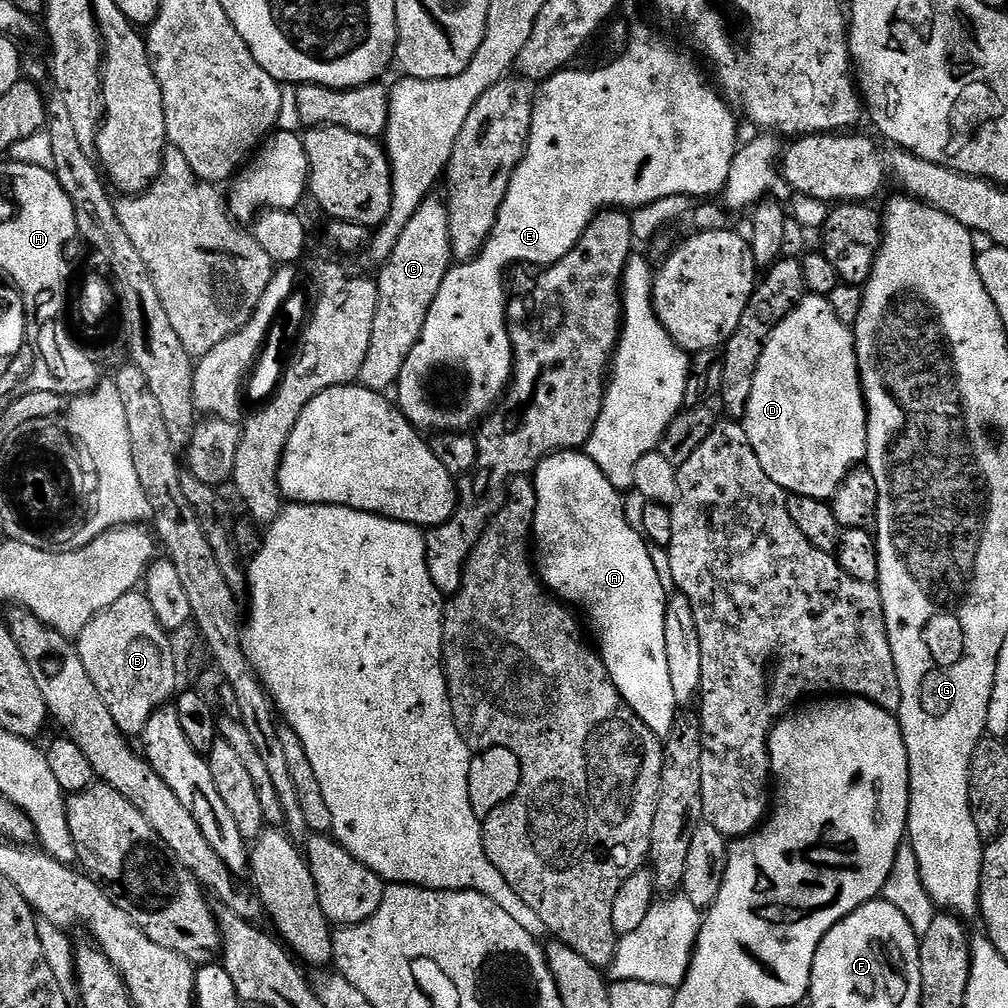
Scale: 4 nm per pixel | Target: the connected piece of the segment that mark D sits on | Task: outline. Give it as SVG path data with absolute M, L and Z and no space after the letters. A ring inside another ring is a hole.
M805 295L804 301L770 334L762 350L758 370L754 374L754 390L750 390L750 402L746 406L742 423L746 430L746 438L750 438L750 446L754 446L754 454L758 454L758 462L762 462L762 470L766 470L766 474L770 474L770 478L774 478L774 482L778 482L780 488L794 496L831 501L840 489L842 481L852 473L852 469L865 463L868 455L868 408L864 404L864 391L860 389L856 337L853 329L835 314L829 297Z

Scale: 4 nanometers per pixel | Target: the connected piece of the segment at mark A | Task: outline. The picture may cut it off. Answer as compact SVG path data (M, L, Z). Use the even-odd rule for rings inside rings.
M587 451L553 452L536 467L534 483L536 513L532 530L534 548L538 553L538 575L544 587L565 605L588 611L588 620L596 631L595 643L599 654L620 692L620 698L632 707L634 714L655 736L667 738L678 715L674 690L670 687L670 669L666 663L669 593L662 578L658 578L658 570L654 570L654 558L650 558L648 541L630 526L624 517L621 493L588 457Z

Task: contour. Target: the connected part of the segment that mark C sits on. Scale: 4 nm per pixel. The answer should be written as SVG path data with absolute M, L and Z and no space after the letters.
M436 194L429 195L418 206L414 218L406 222L398 246L394 246L387 260L383 261L380 276L375 277L378 310L374 314L370 350L366 350L366 362L362 362L360 371L359 383L363 387L381 394L395 389L402 366L406 366L406 358L410 358L410 350L414 350L422 326L426 326L426 314L430 314L438 286L442 286L453 260L447 203L441 197L439 200Z

